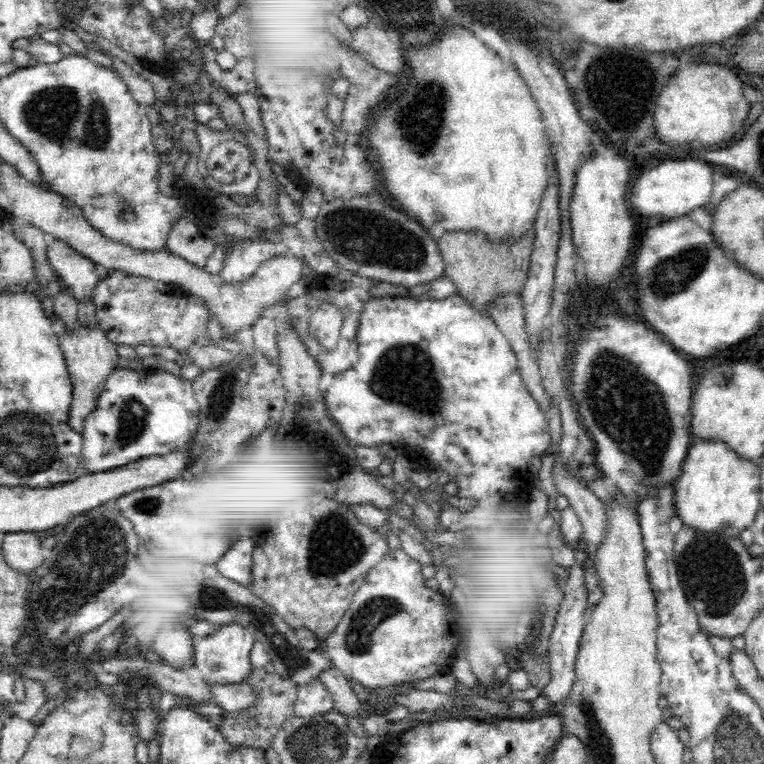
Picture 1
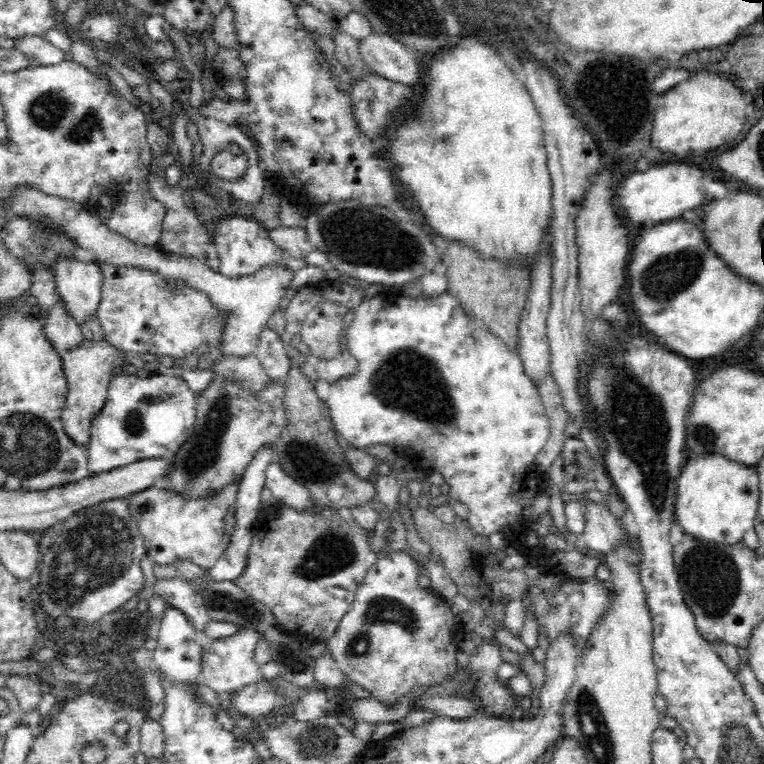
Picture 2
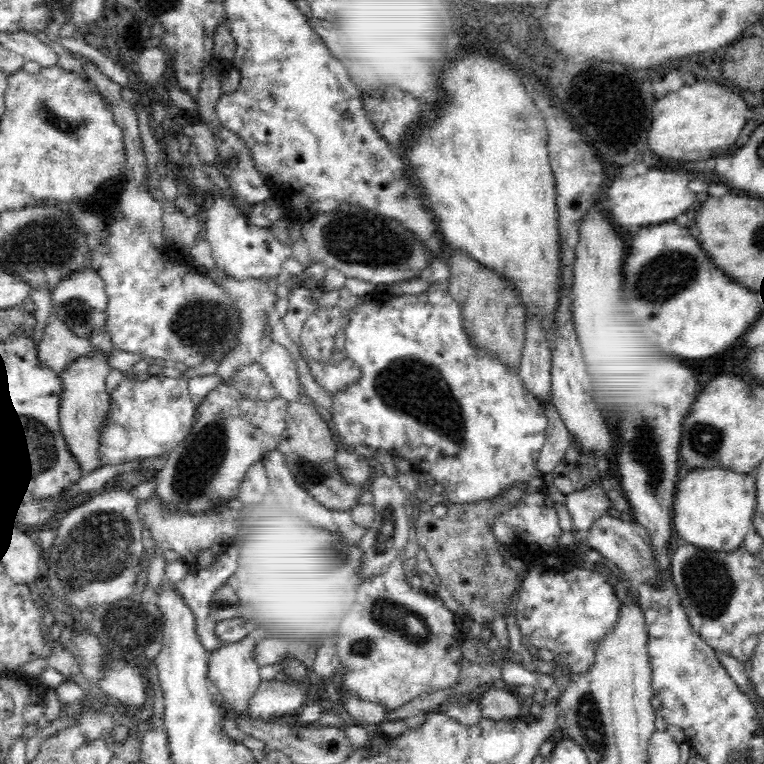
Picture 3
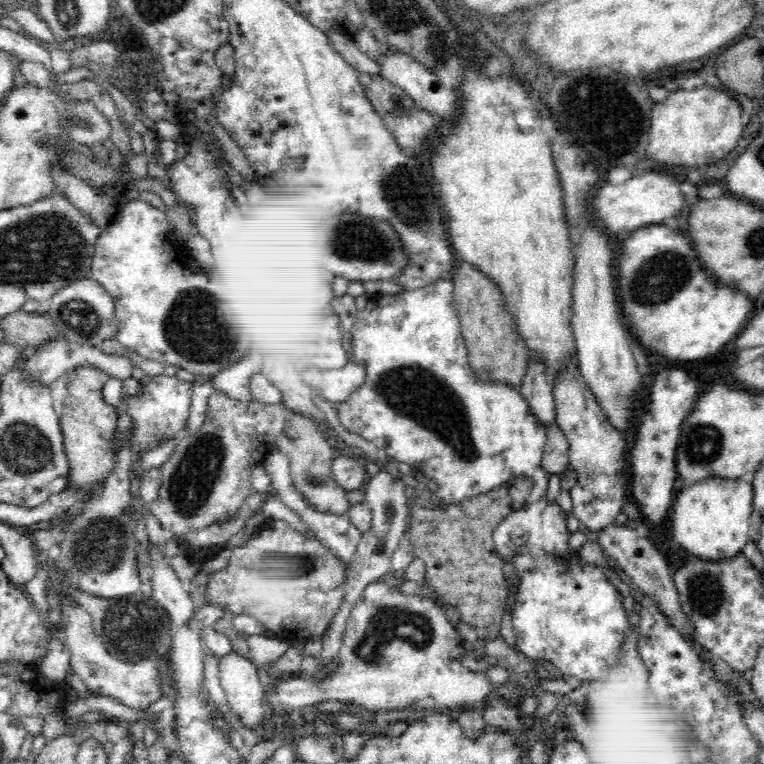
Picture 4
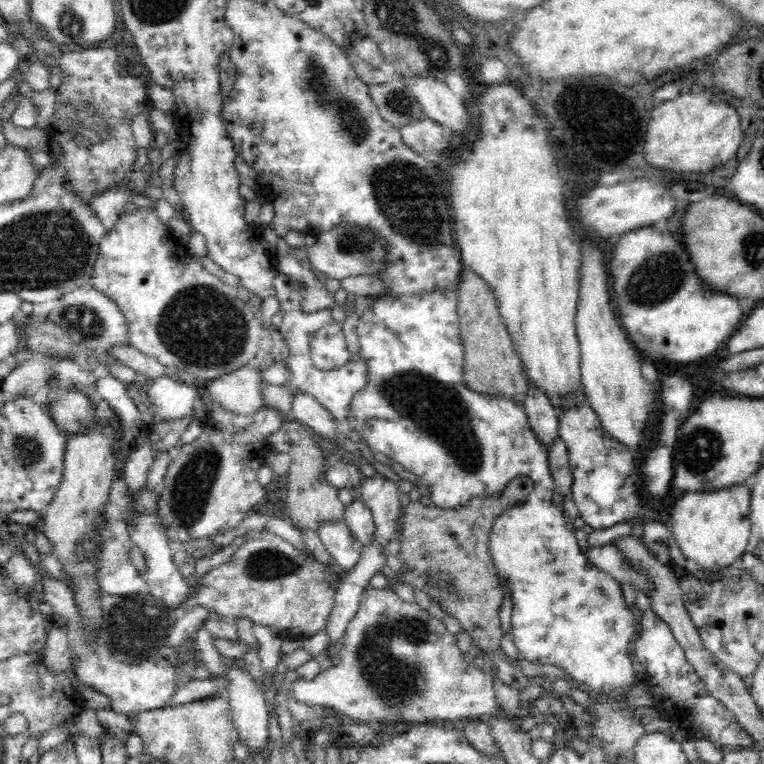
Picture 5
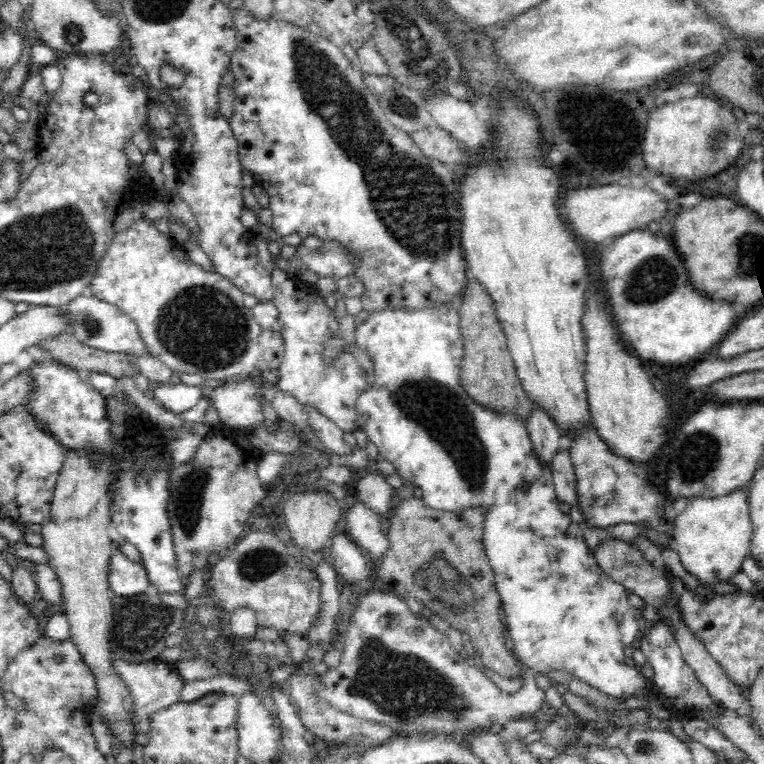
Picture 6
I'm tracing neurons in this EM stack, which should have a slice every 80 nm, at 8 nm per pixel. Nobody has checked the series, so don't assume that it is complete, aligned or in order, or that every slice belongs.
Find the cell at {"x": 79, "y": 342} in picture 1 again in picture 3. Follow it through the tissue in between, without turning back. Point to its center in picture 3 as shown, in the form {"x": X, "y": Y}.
{"x": 84, "y": 409}

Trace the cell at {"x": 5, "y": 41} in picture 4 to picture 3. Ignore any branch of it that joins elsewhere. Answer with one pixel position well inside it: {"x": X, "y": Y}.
{"x": 31, "y": 48}

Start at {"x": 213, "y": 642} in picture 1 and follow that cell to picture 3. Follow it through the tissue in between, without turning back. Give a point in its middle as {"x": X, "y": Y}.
{"x": 232, "y": 670}

